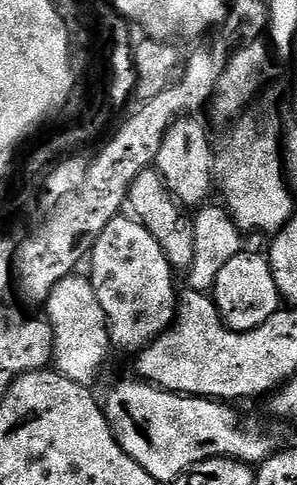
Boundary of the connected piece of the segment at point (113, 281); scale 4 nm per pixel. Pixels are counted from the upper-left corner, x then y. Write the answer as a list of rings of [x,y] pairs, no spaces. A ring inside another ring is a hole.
[[[119,213],[108,225],[104,225],[104,233],[96,237],[94,247],[88,256],[88,278],[96,289],[96,297],[100,301],[100,309],[106,318],[106,328],[110,334],[111,348],[137,353],[163,335],[174,321],[176,308],[180,302],[179,292],[174,292],[174,266],[164,257],[164,249],[160,249],[160,241],[144,229],[140,220],[126,213]]]

